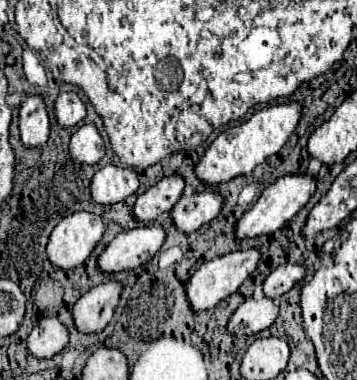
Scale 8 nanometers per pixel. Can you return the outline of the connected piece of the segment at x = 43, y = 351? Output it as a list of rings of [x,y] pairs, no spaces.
[[[42,318],[26,338],[26,348],[34,358],[52,358],[68,344],[68,330],[58,318]]]

